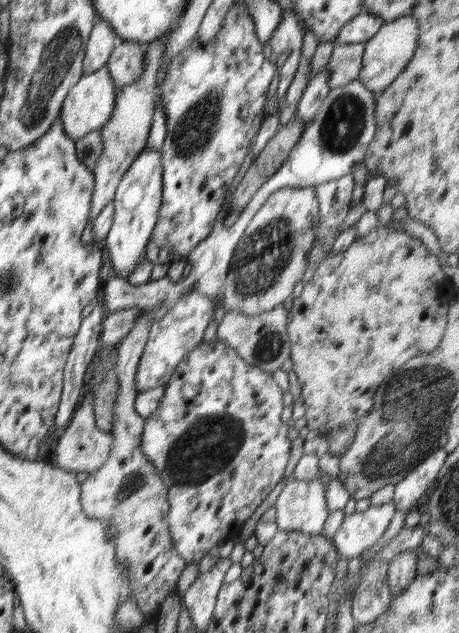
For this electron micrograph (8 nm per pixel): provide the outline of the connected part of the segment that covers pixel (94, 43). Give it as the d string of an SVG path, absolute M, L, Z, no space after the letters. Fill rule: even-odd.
M96 17L94 28L91 30L83 58L82 75L88 76L108 63L109 56L115 49L116 40L113 28L103 18Z

